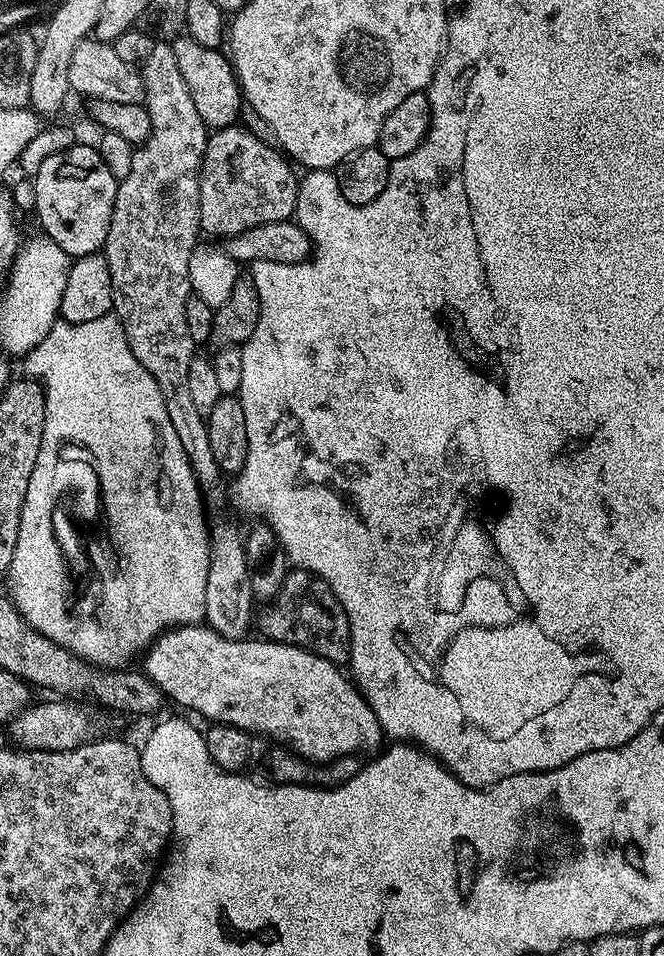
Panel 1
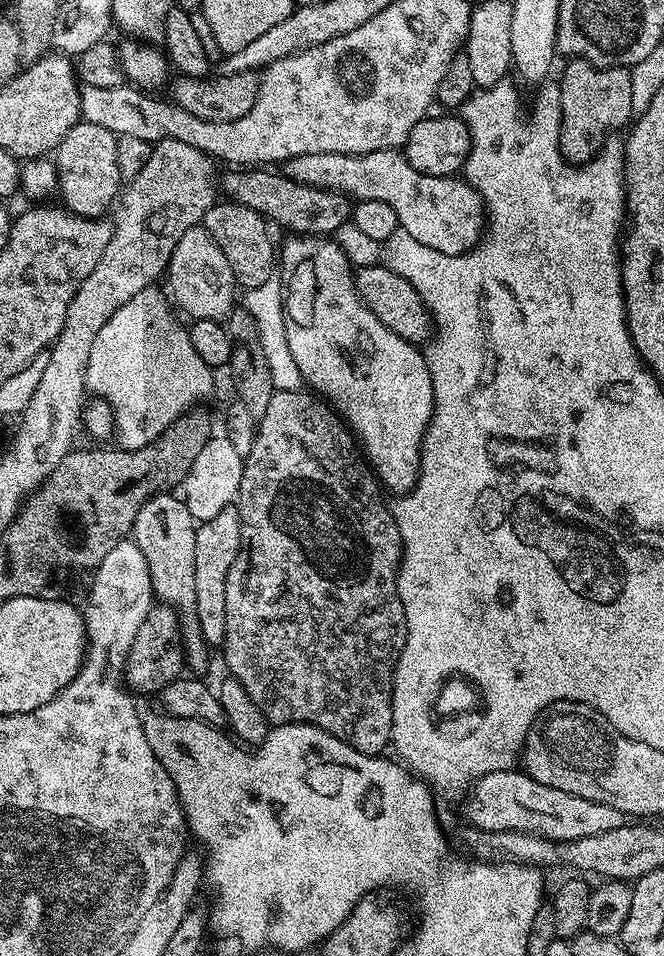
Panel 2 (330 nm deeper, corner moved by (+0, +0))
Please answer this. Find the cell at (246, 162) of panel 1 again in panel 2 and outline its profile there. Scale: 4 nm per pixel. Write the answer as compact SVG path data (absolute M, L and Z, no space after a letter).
M217 202L210 210L206 210L202 226L218 242L222 254L226 254L226 262L230 262L230 270L234 274L237 285L241 289L257 288L269 283L274 276L278 264L278 252L272 248L272 236L268 233L269 221L247 206L231 202Z

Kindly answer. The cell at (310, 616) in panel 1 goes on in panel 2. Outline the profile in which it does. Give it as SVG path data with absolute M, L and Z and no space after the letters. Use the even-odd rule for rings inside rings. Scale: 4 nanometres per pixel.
M278 390L270 398L266 414L262 414L257 423L250 454L244 457L238 497L240 553L234 566L230 566L230 574L226 578L226 638L222 651L224 664L232 671L229 672L231 679L242 682L246 694L250 694L258 710L262 710L269 725L313 724L315 728L326 730L334 738L367 756L383 753L383 748L387 749L392 739L392 676L396 672L396 659L404 649L408 633L406 614L396 585L396 573L404 557L404 543L389 501L384 501L383 494L382 485L362 455L356 437L327 400L311 390ZM340 608L342 614L340 620L336 621L336 613Z

